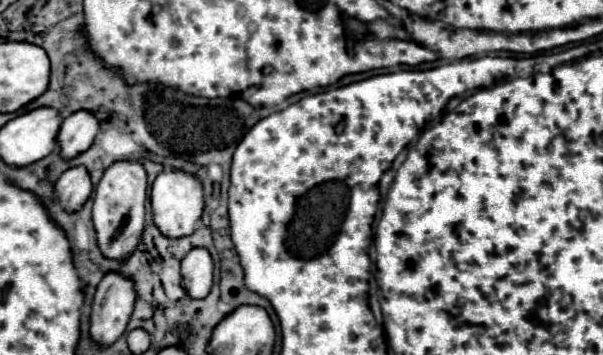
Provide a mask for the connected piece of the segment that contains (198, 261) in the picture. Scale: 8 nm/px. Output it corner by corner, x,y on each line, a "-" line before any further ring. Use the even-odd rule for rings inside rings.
194,247
182,259
182,287
194,299
208,295
212,287
212,257
208,249

